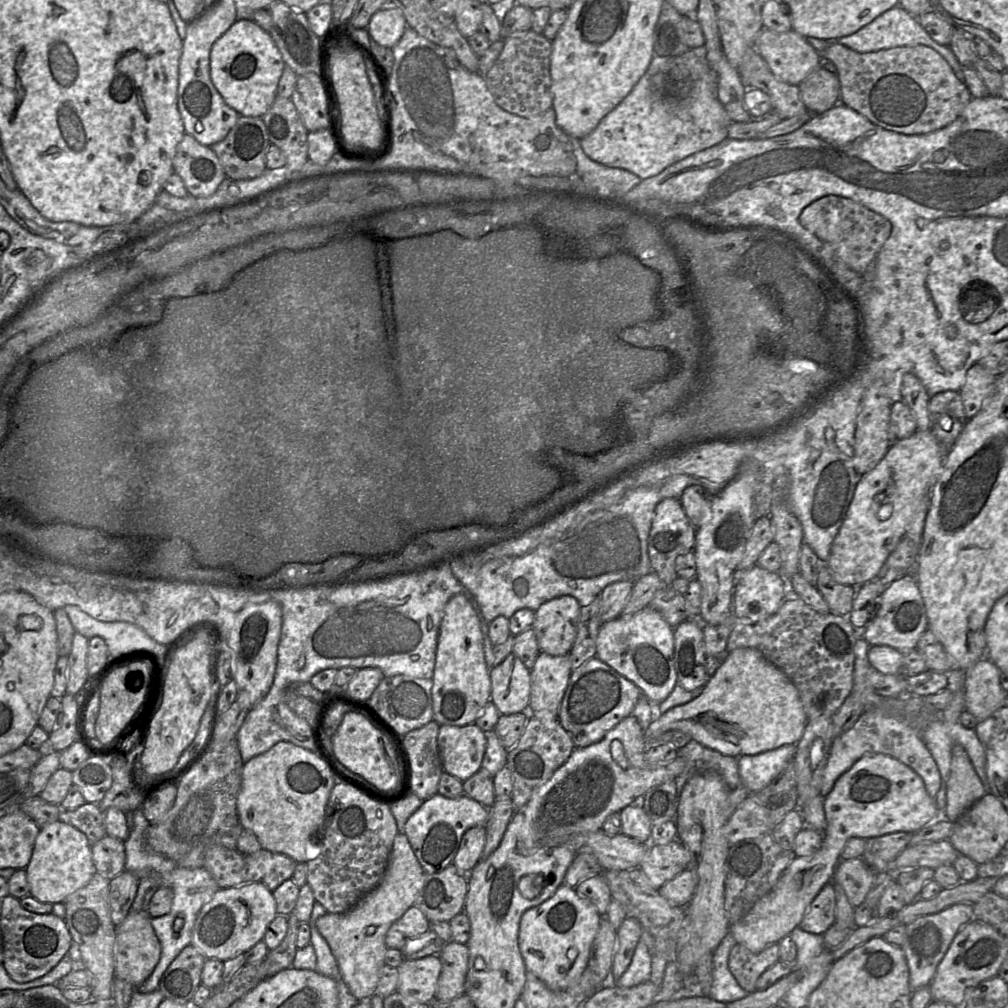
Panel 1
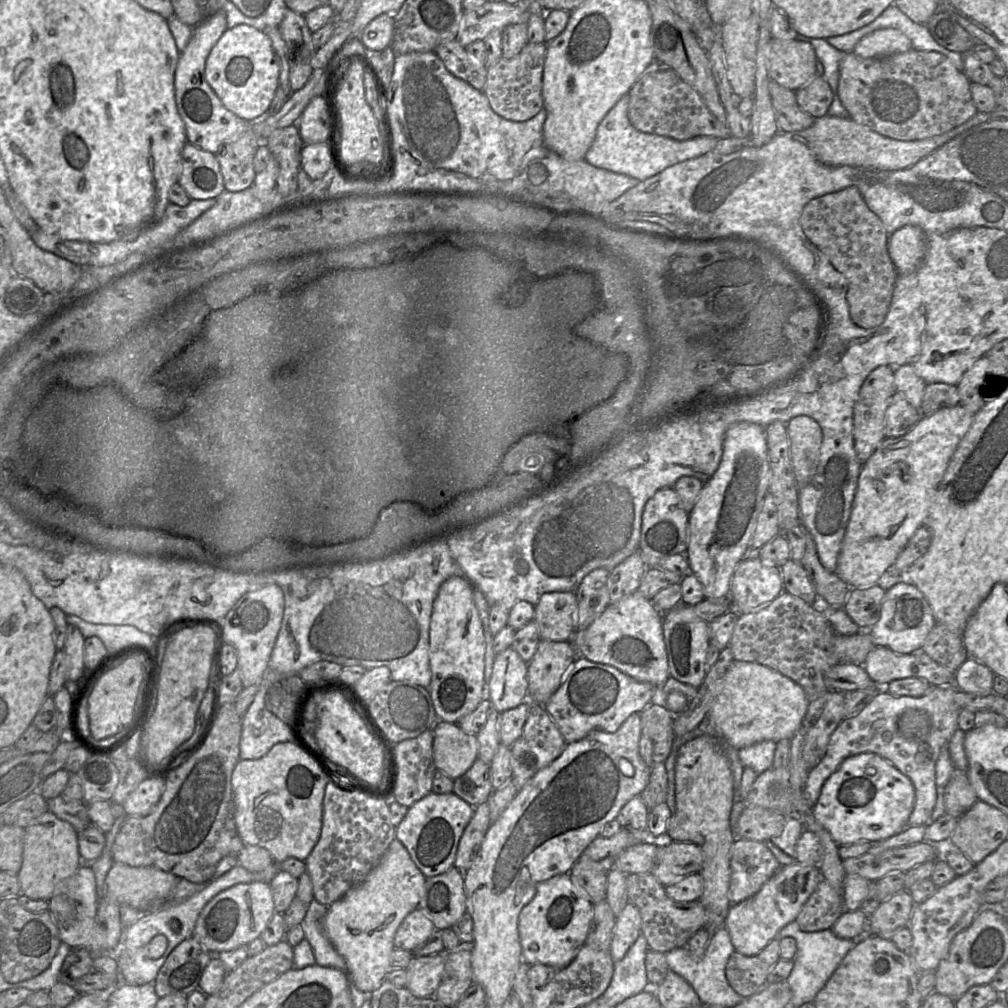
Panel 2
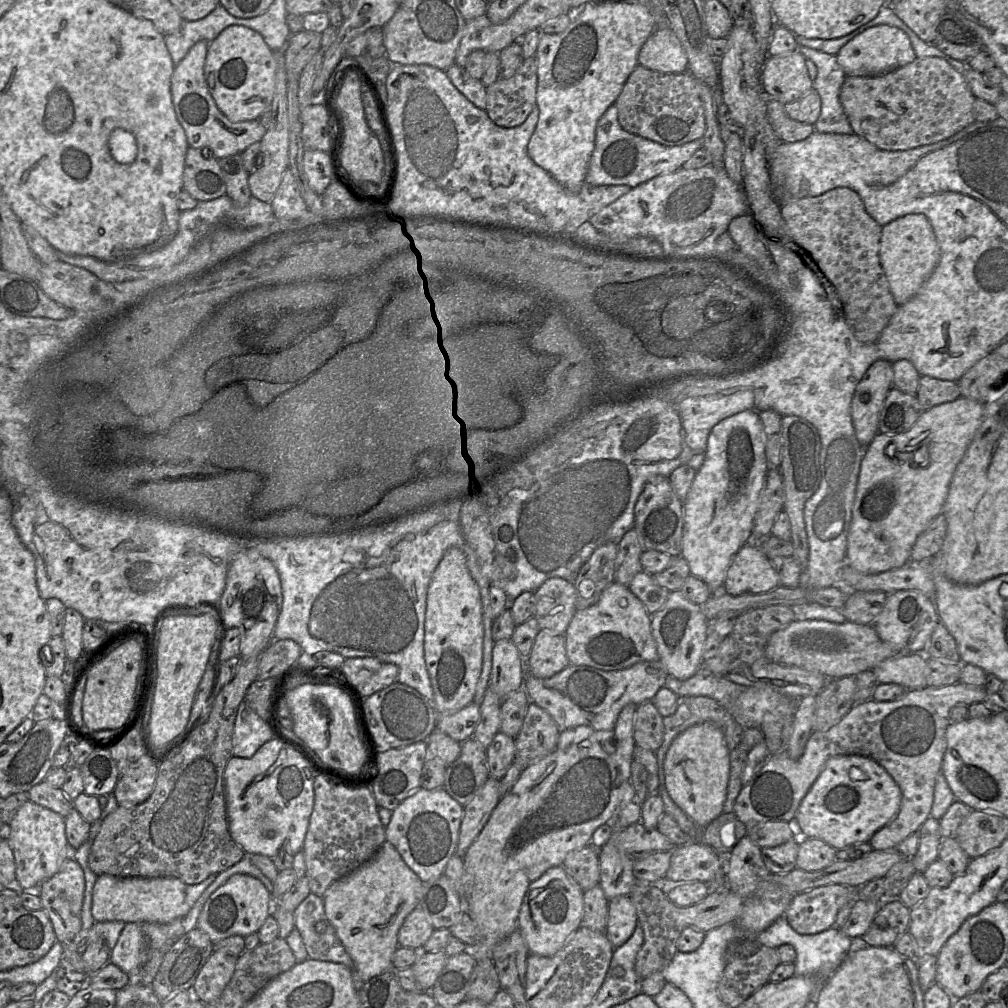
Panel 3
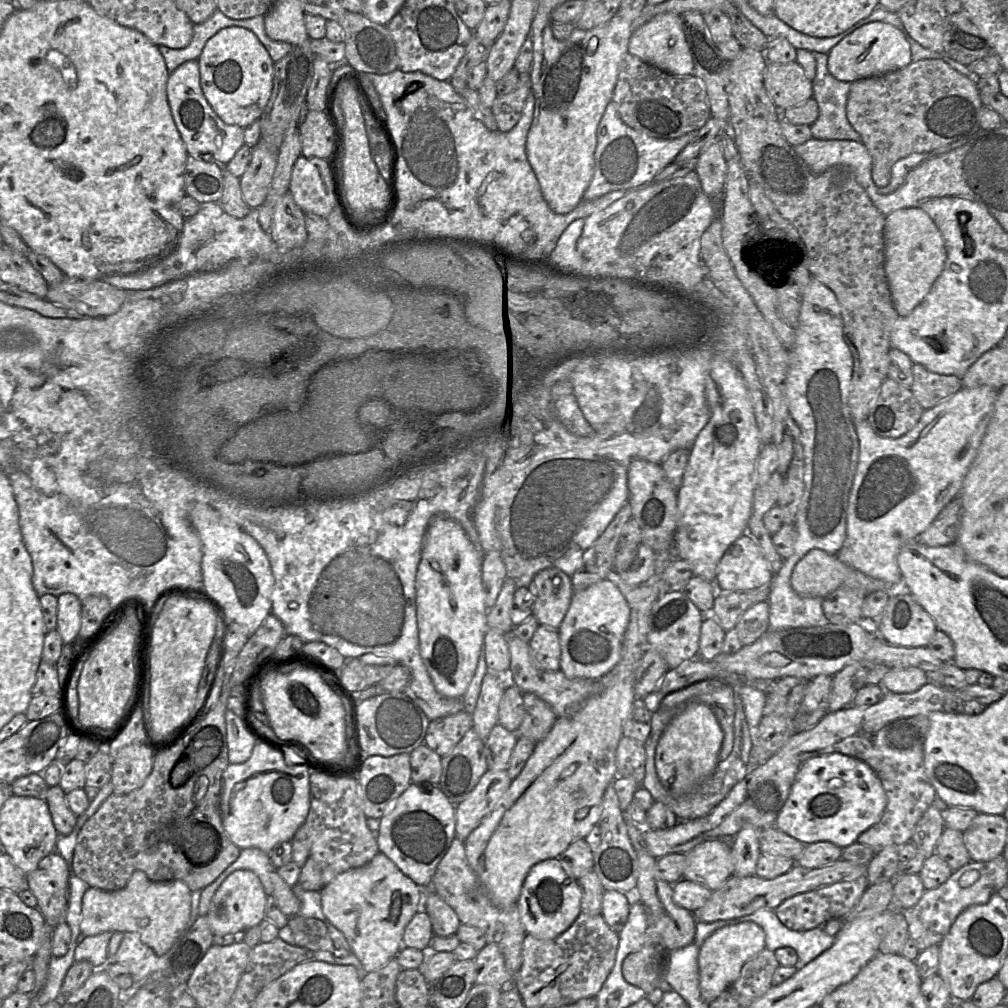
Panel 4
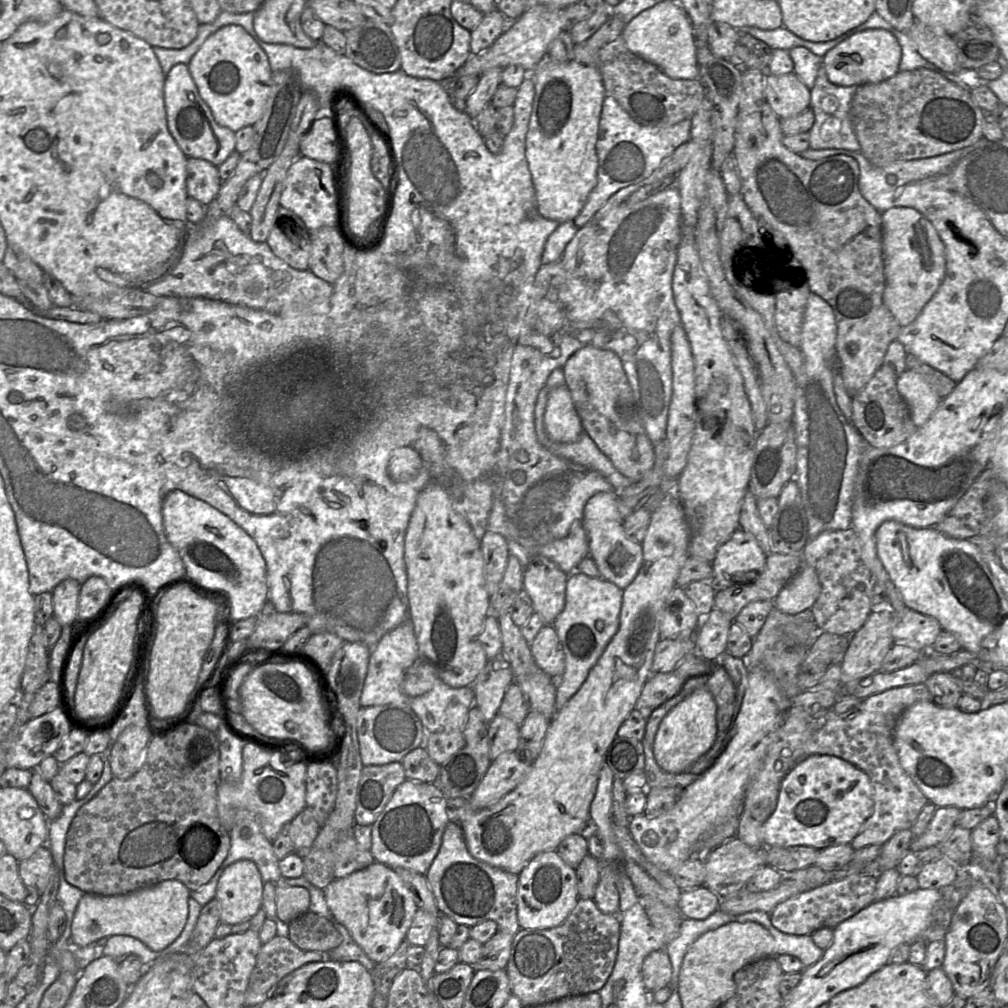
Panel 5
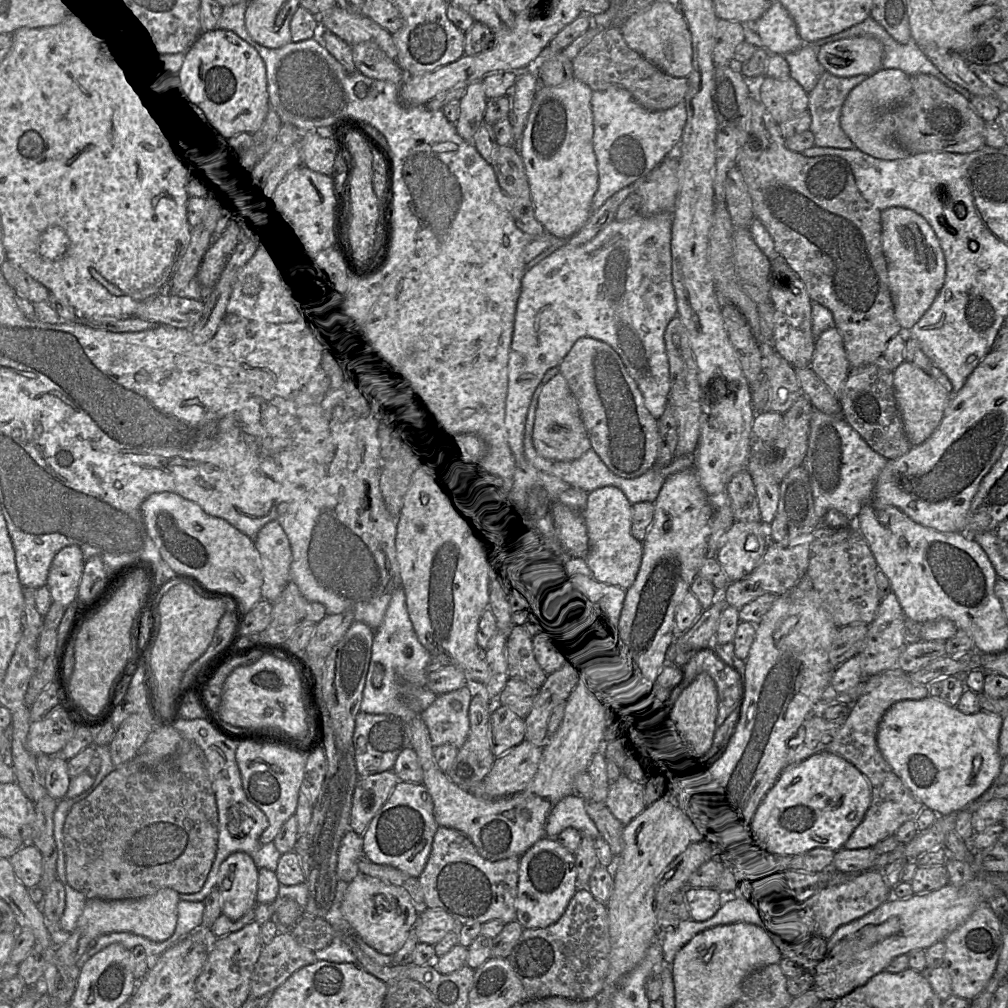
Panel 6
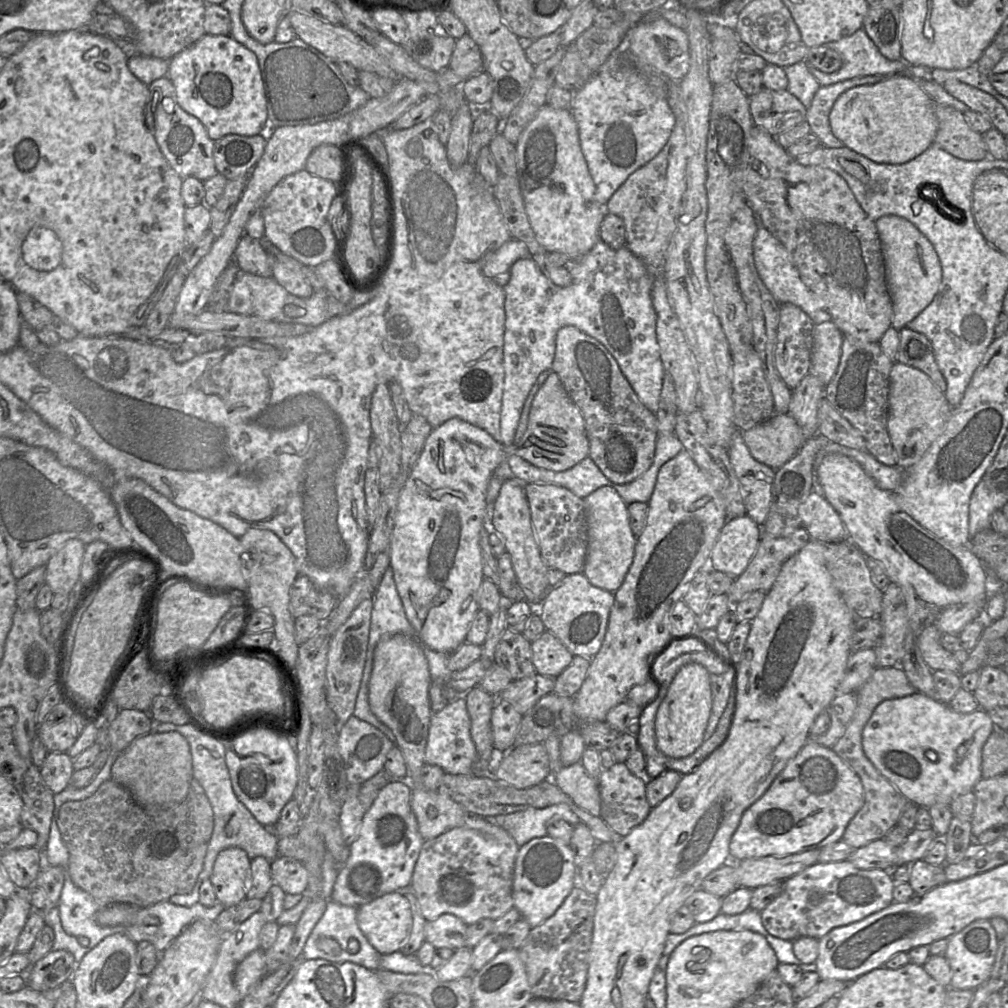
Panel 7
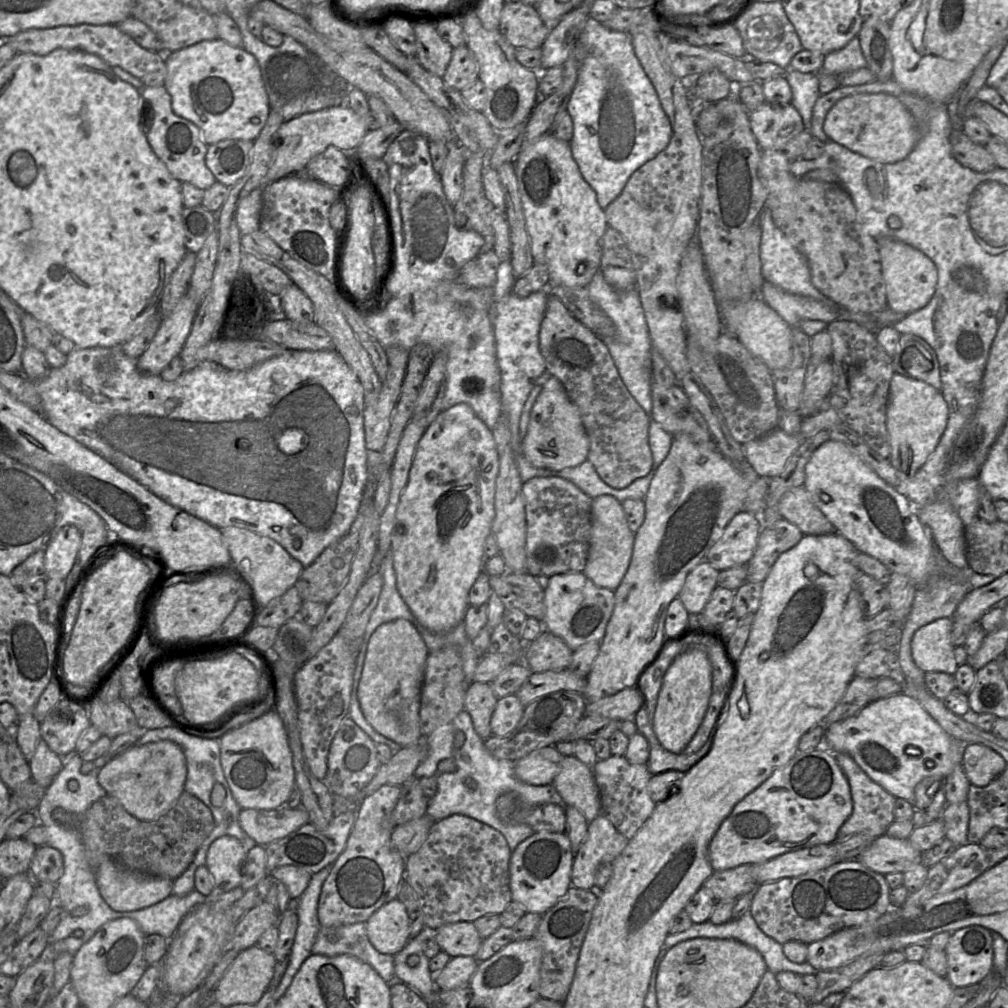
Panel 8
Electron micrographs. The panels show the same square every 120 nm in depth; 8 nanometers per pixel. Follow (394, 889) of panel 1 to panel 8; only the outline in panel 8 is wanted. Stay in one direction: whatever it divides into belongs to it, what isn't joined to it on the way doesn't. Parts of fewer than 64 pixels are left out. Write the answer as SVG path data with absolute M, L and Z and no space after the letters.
M397 898L376 910L365 927L370 943L382 954L394 956L410 939L407 910Z

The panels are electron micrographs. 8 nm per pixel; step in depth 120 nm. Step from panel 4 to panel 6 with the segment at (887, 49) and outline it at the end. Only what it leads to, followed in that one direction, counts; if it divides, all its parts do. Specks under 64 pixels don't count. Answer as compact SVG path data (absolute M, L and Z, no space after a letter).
M852 37L821 46L817 58L824 71L834 76L871 76L882 69L883 47L874 37Z

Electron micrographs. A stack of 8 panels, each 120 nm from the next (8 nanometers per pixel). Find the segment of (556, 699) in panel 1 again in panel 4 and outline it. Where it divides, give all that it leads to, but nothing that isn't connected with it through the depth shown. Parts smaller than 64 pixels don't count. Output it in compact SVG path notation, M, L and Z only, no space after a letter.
M540 624L529 641L535 663L547 671L561 666L561 646L557 629Z

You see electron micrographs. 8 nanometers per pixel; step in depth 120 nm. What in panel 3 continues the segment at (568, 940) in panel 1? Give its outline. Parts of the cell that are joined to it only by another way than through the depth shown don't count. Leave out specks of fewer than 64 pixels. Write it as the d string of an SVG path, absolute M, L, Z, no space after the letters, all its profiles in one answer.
M563 866L548 869L533 881L524 896L518 915L518 929L530 954L553 956L582 925L584 891Z

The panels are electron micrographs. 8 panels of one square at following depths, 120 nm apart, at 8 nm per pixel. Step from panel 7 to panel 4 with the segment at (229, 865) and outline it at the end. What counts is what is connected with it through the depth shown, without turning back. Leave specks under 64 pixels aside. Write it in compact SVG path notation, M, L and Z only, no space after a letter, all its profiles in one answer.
M236 870L219 886L206 914L214 935L234 934L260 925L266 918L267 895L258 876L250 870Z

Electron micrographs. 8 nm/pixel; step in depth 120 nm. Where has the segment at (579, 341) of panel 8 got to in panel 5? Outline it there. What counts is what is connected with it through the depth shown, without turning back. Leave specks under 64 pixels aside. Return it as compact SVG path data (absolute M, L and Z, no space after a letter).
M587 345L570 357L562 370L584 432L623 476L633 482L643 479L654 464L654 444L644 429L619 357L612 351Z

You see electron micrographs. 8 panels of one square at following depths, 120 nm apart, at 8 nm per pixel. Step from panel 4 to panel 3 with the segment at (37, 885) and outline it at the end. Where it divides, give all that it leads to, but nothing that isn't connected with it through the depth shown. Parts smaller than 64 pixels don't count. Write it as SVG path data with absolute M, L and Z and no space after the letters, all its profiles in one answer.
M68 857L61 864L58 872L45 880L38 887L42 909L47 913L59 942L72 941L82 927L81 909L84 899L85 877L80 864Z

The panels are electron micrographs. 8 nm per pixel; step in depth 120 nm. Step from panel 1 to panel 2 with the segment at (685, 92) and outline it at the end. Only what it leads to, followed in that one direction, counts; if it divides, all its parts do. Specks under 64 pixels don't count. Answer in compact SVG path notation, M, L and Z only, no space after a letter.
M627 93L617 101L599 123L595 139L584 158L592 166L643 181L677 163L712 151L721 140L715 137L699 136L678 141L656 134L643 133L629 121L628 104Z

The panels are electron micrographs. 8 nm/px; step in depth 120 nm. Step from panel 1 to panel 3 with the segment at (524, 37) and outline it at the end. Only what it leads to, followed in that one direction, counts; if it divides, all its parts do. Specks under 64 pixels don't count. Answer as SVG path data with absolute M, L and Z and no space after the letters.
M524 59L509 79L497 79L487 87L486 112L499 127L514 128L528 118L536 105L537 59Z

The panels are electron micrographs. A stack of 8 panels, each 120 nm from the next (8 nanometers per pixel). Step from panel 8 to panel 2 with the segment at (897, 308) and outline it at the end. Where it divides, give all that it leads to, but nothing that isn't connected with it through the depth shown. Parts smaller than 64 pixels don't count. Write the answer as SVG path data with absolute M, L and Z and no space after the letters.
M906 225L888 239L888 254L898 275L915 272L927 251L927 240L923 230L915 225Z

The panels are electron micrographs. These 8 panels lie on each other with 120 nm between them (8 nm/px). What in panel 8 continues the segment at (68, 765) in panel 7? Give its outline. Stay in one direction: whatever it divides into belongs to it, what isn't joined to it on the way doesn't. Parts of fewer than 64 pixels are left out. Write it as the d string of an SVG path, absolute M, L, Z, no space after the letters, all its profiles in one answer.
M44 739L37 745L34 756L29 761L32 779L48 788L64 766L64 758L53 752Z

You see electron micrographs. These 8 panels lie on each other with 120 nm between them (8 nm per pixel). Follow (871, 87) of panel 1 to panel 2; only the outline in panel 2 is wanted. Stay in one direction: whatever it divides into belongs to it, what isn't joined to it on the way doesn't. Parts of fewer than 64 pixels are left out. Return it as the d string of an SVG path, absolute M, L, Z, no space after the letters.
M911 49L877 58L862 58L847 52L840 63L838 95L849 117L856 123L886 138L917 141L946 133L976 114L970 83L964 72L958 71L946 56L938 52Z

